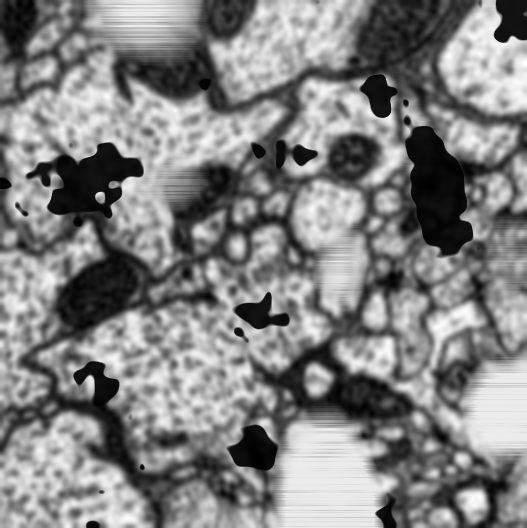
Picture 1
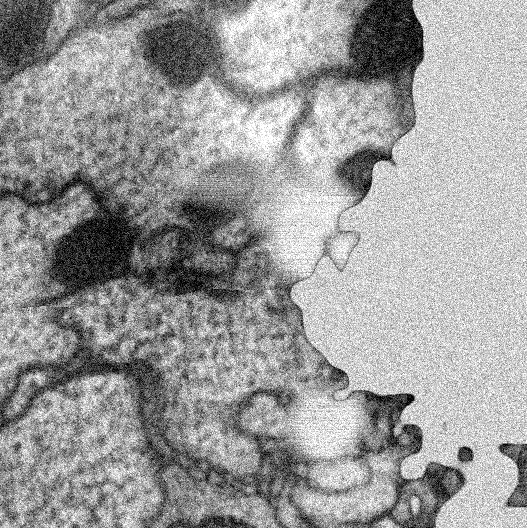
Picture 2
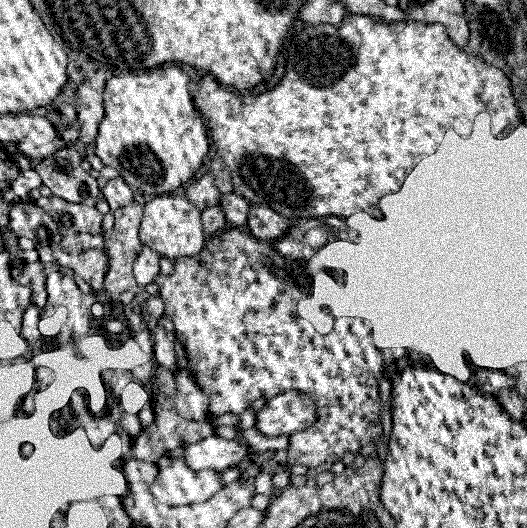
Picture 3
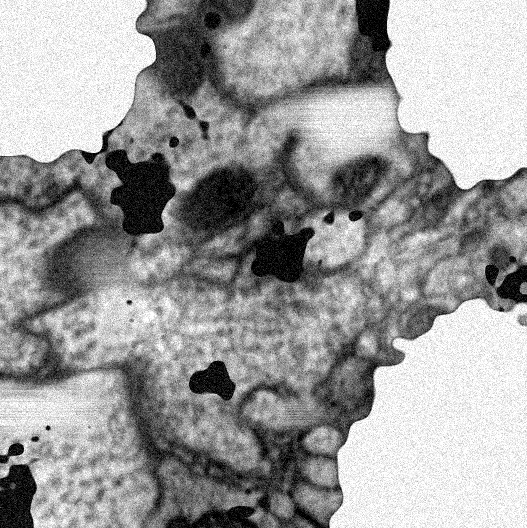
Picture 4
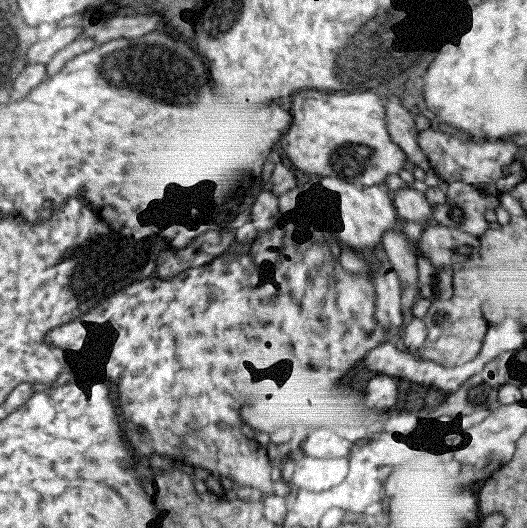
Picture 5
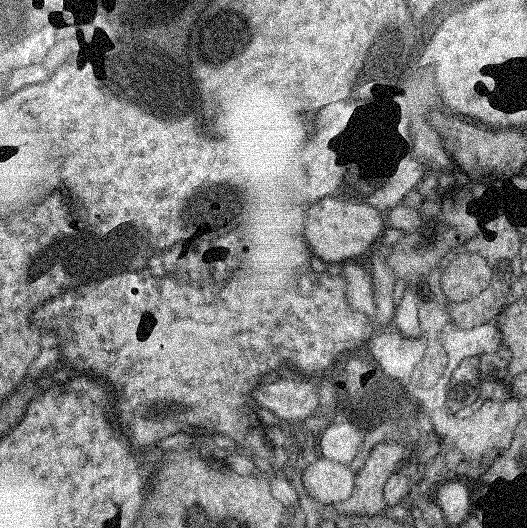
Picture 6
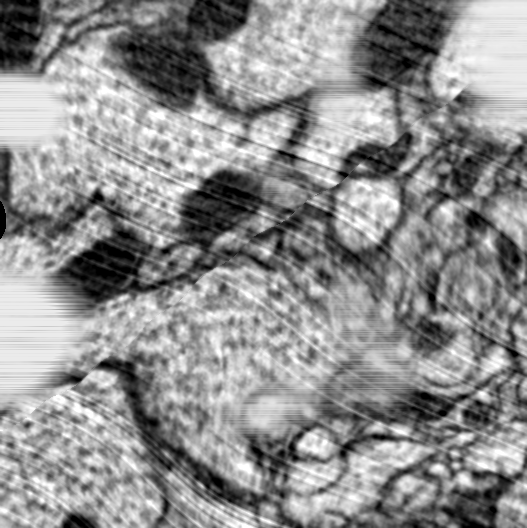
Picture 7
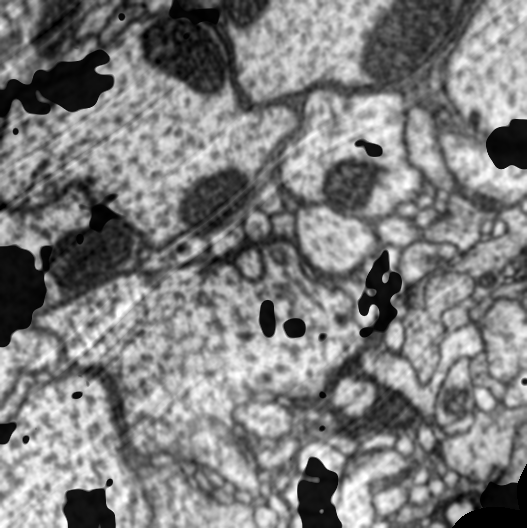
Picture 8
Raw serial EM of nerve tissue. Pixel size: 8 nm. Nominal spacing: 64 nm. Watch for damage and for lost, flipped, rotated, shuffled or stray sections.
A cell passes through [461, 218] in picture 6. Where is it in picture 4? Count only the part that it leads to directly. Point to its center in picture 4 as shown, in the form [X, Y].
[450, 195]

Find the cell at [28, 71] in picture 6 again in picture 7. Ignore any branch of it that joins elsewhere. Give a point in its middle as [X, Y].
[53, 38]

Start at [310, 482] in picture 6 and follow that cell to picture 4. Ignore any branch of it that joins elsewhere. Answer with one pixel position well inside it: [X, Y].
[326, 474]

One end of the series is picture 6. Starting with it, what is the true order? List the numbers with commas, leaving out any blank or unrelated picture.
6, 1, 8, 5, 7, 4, 2, 3

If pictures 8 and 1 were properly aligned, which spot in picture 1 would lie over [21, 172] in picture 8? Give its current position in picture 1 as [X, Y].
[39, 200]

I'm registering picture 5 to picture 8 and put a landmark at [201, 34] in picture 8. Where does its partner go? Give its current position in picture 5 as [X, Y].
[163, 57]

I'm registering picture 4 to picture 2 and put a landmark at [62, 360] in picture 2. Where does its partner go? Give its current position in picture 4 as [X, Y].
[31, 366]

